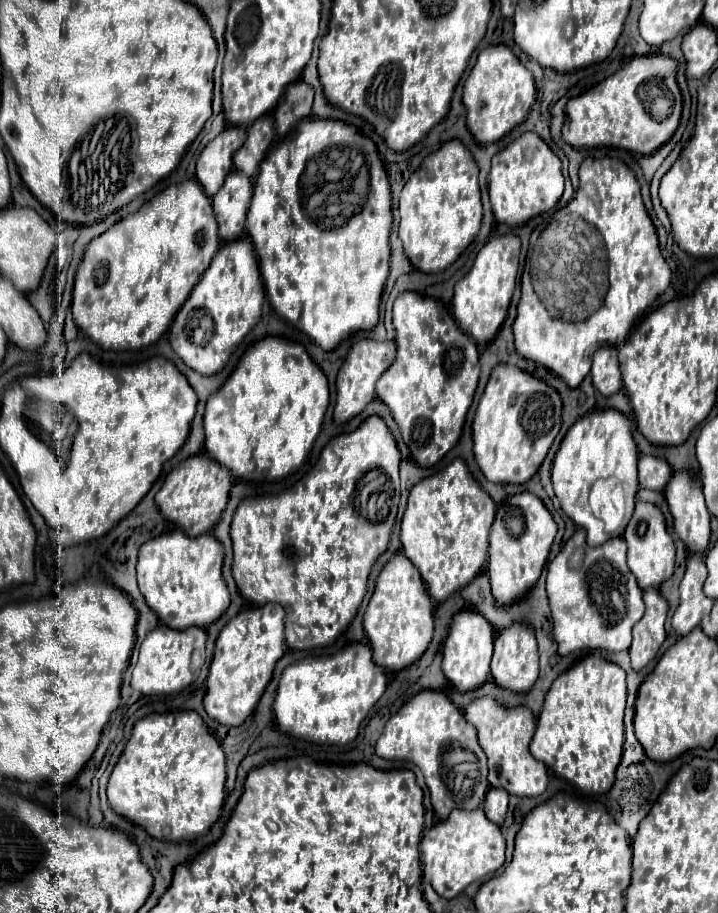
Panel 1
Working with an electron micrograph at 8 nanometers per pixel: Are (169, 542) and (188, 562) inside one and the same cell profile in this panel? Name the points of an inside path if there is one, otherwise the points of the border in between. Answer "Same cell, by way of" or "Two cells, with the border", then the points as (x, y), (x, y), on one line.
Same cell, by way of (176, 556)

